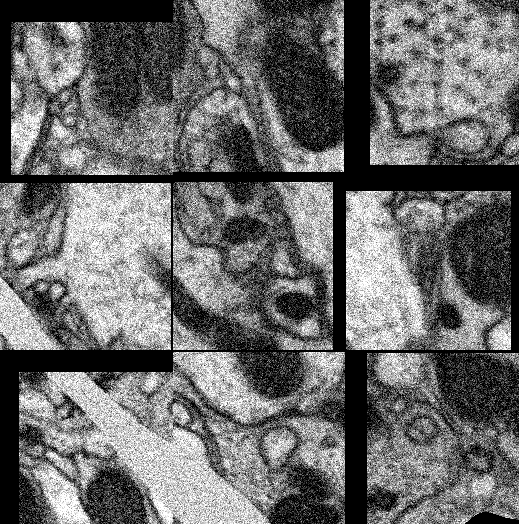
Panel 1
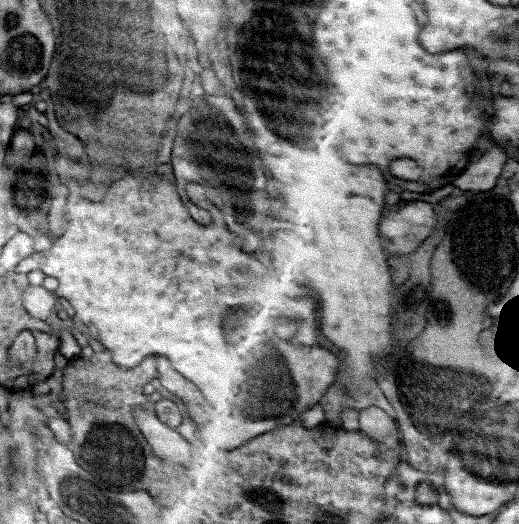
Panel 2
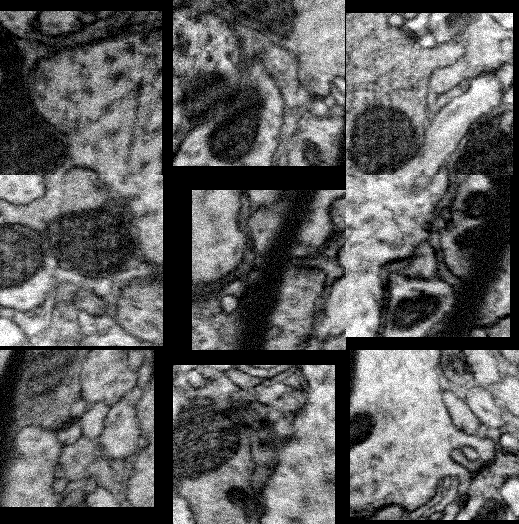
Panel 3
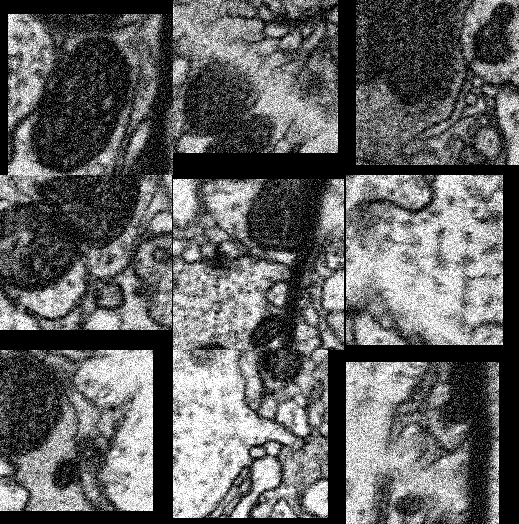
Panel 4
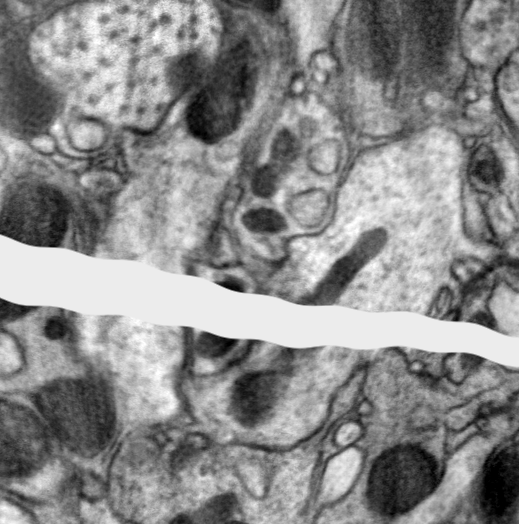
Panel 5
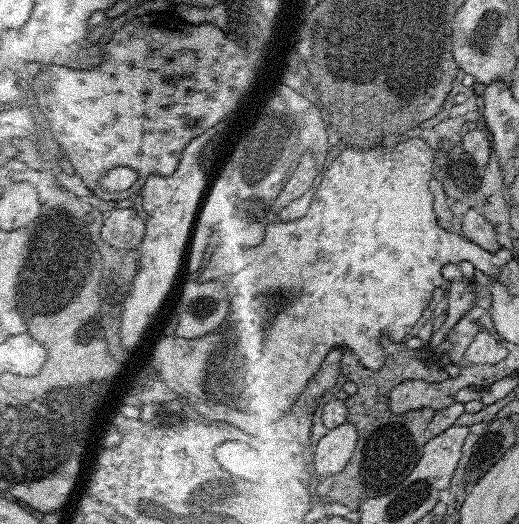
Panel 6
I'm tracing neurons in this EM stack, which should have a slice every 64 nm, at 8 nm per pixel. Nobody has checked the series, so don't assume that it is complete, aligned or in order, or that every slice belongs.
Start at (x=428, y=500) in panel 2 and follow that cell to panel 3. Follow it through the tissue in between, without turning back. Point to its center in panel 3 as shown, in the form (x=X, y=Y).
(x=89, y=302)

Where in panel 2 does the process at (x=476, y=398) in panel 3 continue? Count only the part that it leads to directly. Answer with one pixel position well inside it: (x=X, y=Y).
(x=19, y=248)

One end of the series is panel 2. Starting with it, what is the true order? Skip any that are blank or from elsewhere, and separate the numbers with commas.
2, 4, 6, 1, 5, 3

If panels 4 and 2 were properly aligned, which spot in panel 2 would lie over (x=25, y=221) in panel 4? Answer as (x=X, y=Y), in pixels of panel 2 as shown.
(x=505, y=418)

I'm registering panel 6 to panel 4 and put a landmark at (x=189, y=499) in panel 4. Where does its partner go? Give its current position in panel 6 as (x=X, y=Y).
(x=376, y=325)

